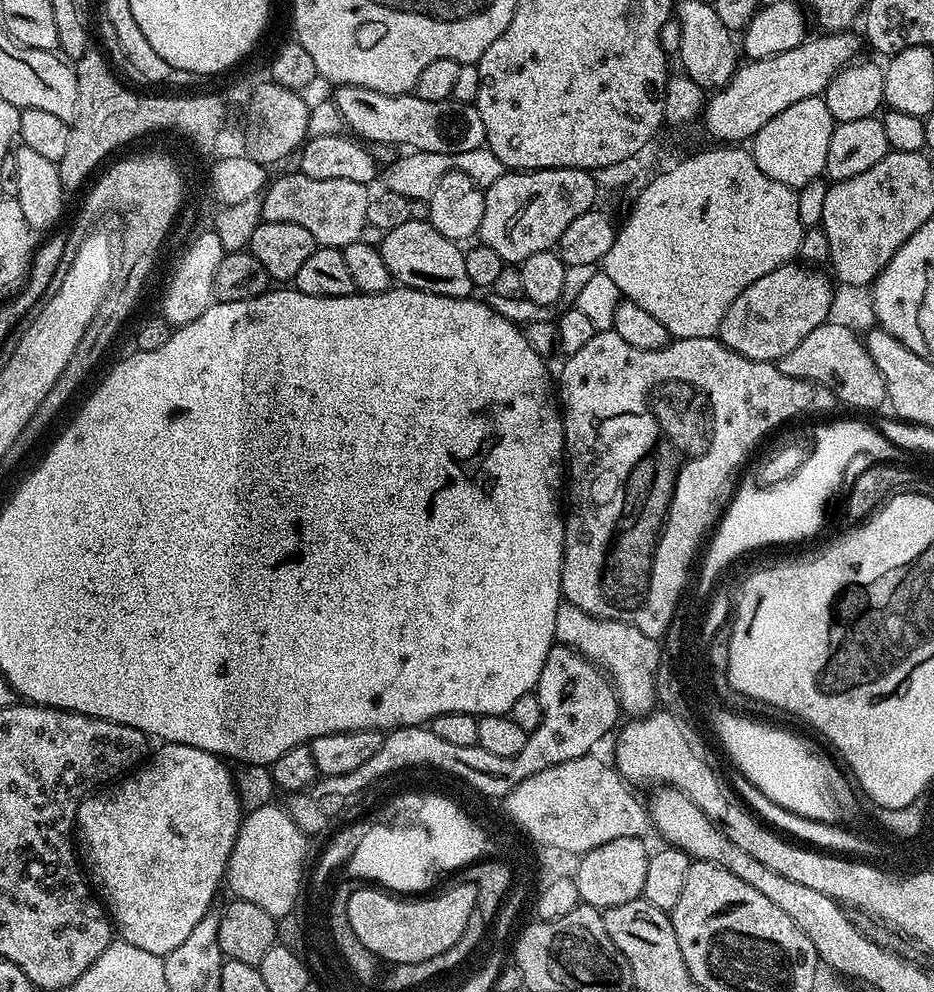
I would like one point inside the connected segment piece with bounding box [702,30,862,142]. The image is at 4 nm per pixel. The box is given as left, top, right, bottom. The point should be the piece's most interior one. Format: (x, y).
(759, 89)

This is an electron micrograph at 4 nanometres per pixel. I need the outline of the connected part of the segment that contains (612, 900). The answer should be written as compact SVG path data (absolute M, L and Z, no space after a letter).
M614 838L614 842L606 842L606 846L598 846L583 853L579 857L580 865L574 871L580 903L603 910L622 906L622 902L641 899L646 886L646 866L650 855L650 848L644 843L641 838Z

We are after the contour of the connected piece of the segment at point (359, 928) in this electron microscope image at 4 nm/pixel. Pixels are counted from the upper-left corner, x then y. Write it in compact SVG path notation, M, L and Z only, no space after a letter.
M459 882L453 885L453 888L427 898L401 898L379 886L359 886L350 894L346 915L350 918L354 934L358 934L358 942L362 942L362 946L366 946L366 950L370 950L377 957L392 964L422 962L442 954L442 950L450 950L450 946L454 946L458 938L462 938L462 930L466 930L466 922L470 922L470 914L476 910L475 886Z

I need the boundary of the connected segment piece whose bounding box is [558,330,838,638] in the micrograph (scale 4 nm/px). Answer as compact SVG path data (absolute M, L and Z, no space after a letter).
M597 330L594 338L590 338L590 342L582 346L582 350L567 357L563 363L560 368L560 380L558 376L558 403L564 418L566 480L570 488L572 484L572 501L569 504L567 501L566 504L564 565L560 571L560 591L567 603L582 609L588 615L598 619L620 620L637 627L646 635L663 637L671 626L673 617L677 615L676 603L684 592L688 567L696 556L696 547L699 546L708 523L709 528L713 523L712 511L715 510L724 487L731 482L732 475L745 467L744 459L755 450L756 443L767 432L774 431L779 424L784 424L803 412L832 412L838 408L838 401L826 386L815 384L813 380L790 378L790 374L782 374L782 370L775 363L746 358L727 348L716 336L673 339L662 350L638 350L618 338L614 331Z

